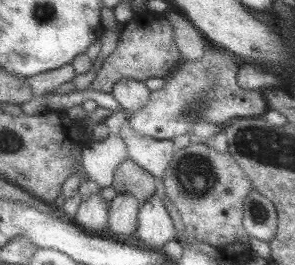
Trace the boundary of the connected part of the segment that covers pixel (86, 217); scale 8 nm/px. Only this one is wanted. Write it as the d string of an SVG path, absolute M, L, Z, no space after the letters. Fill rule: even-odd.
M100 193L92 194L84 201L78 211L75 223L92 235L106 235L109 228L110 203Z

